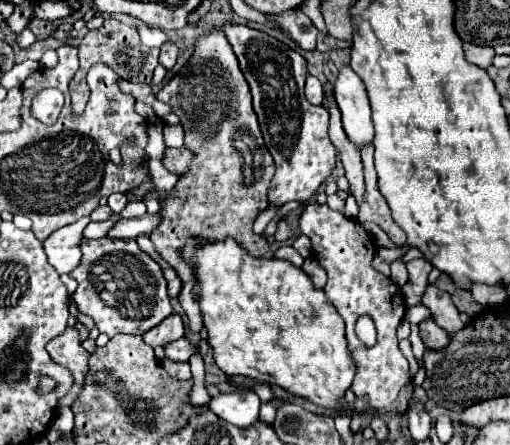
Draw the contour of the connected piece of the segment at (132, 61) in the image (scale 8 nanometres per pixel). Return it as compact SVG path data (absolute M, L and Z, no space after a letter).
M106 17L104 25L96 31L88 31L82 39L82 43L78 45L78 59L80 59L80 69L76 71L74 79L70 81L70 97L72 97L72 111L74 113L82 113L86 107L86 99L90 95L90 89L86 82L86 75L90 67L94 63L104 63L110 65L120 77L124 77L126 81L132 83L152 83L152 71L158 65L158 49L154 47L152 51L142 47L140 37L134 29L134 25L122 23L114 17Z

